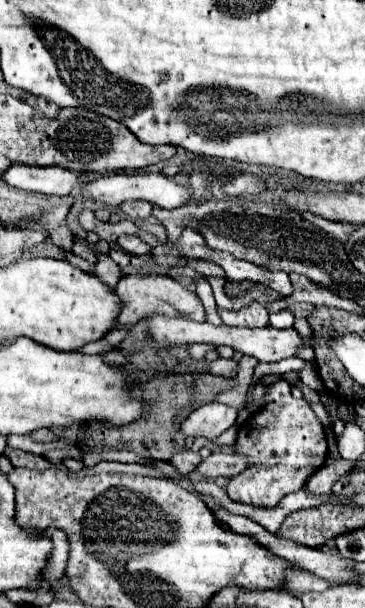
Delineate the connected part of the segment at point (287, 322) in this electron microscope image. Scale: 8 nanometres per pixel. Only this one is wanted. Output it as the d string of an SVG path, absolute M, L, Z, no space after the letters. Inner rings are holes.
M281 310L281 312L277 312L277 314L271 314L271 326L275 326L275 328L289 328L289 326L293 326L293 314L289 312L289 310Z

